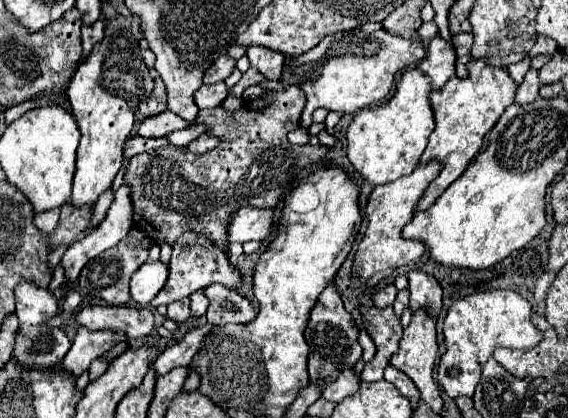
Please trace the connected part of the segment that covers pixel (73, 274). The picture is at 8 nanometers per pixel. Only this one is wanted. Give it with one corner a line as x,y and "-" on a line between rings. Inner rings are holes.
124,184
116,190
116,198
114,198
106,218
94,228
94,232
90,232
86,238
72,244
64,252
60,264
66,270
66,280
76,282
80,276
80,270
84,268
84,264
88,260
102,254
110,246
116,246
118,240
122,240
130,232
130,228
134,224
132,214
134,214
134,208
132,208
132,200
130,200
130,186

